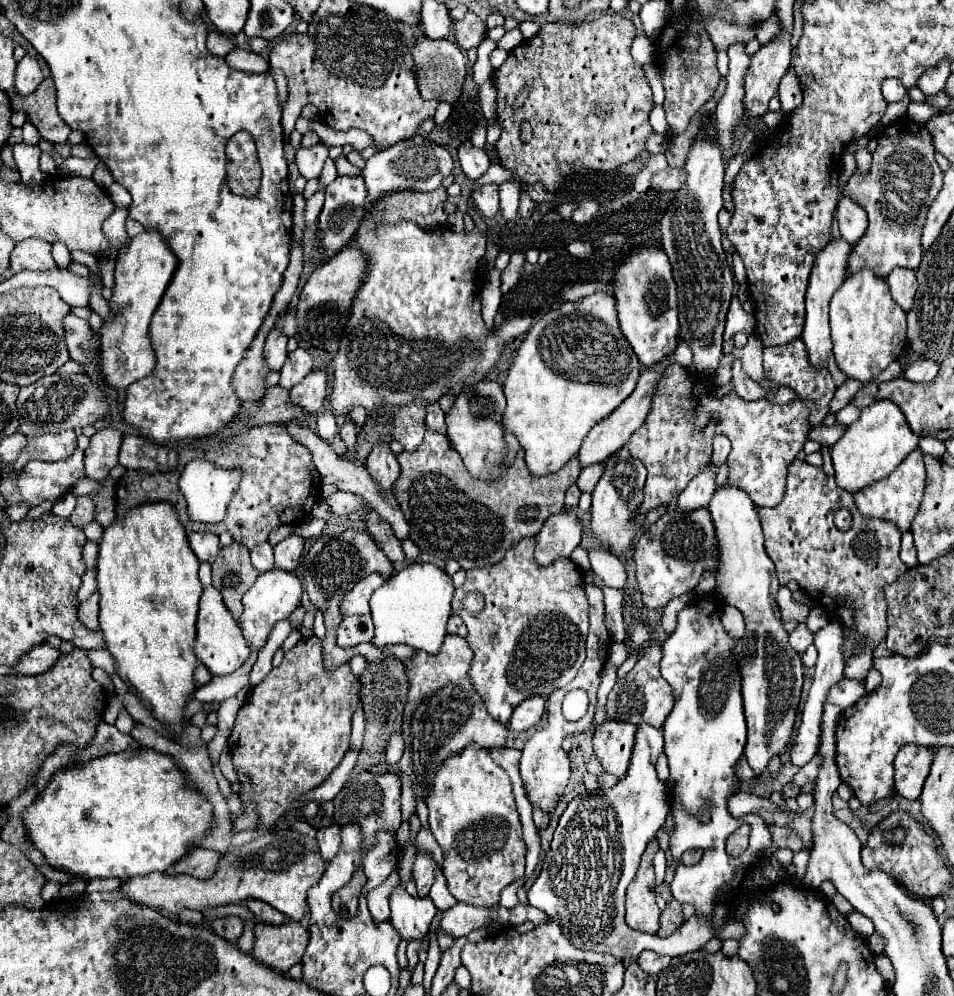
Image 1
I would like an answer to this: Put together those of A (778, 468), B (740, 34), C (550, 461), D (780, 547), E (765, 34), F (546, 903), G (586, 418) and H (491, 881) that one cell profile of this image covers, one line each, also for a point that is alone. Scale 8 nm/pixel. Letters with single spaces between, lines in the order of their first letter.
A
B
C G
D
E
F
H

